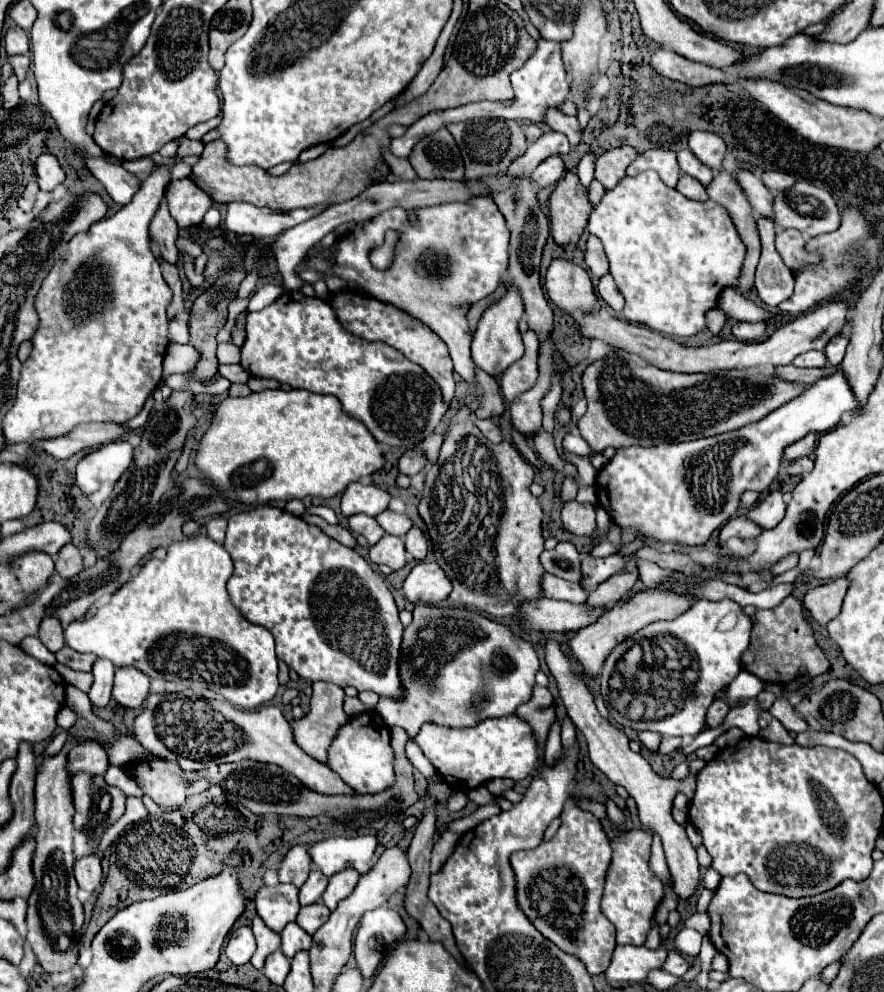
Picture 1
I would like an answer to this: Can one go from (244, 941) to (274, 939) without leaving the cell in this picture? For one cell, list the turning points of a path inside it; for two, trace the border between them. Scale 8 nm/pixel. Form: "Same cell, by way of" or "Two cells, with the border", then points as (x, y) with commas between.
Two cells, with the border (250, 925), (252, 927), (253, 935), (256, 939), (256, 951), (253, 957), (251, 957), (250, 962)

